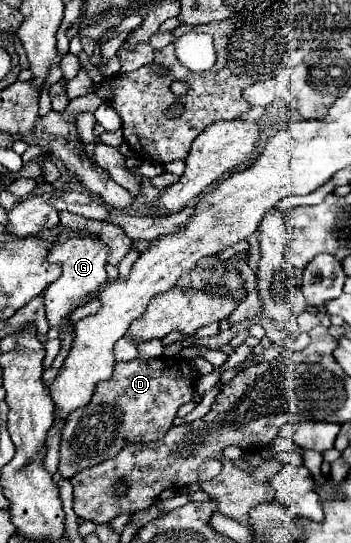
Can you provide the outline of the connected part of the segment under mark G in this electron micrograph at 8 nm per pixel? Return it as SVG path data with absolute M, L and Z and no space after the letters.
M71 237L67 241L55 243L49 255L51 263L59 263L63 273L57 281L53 281L43 299L45 299L45 309L47 309L47 323L51 327L57 327L69 319L69 315L91 301L91 295L107 281L105 265L107 265L107 247L103 241L93 241L89 237Z

